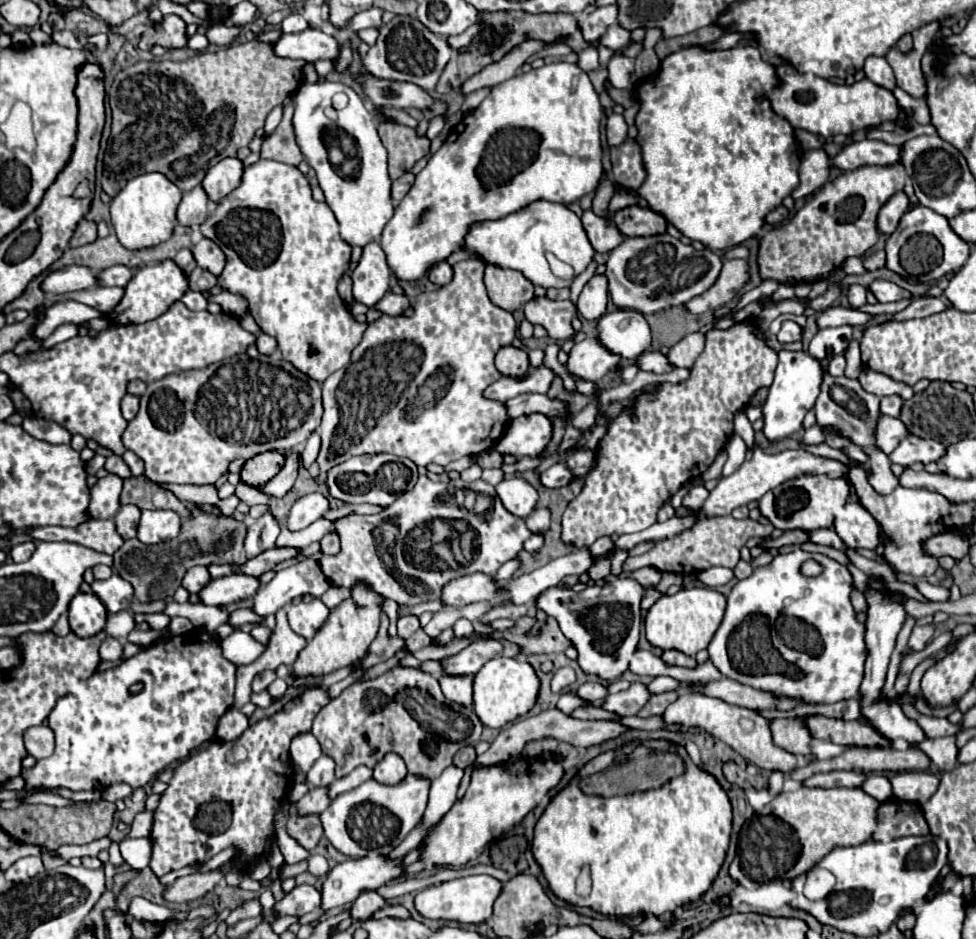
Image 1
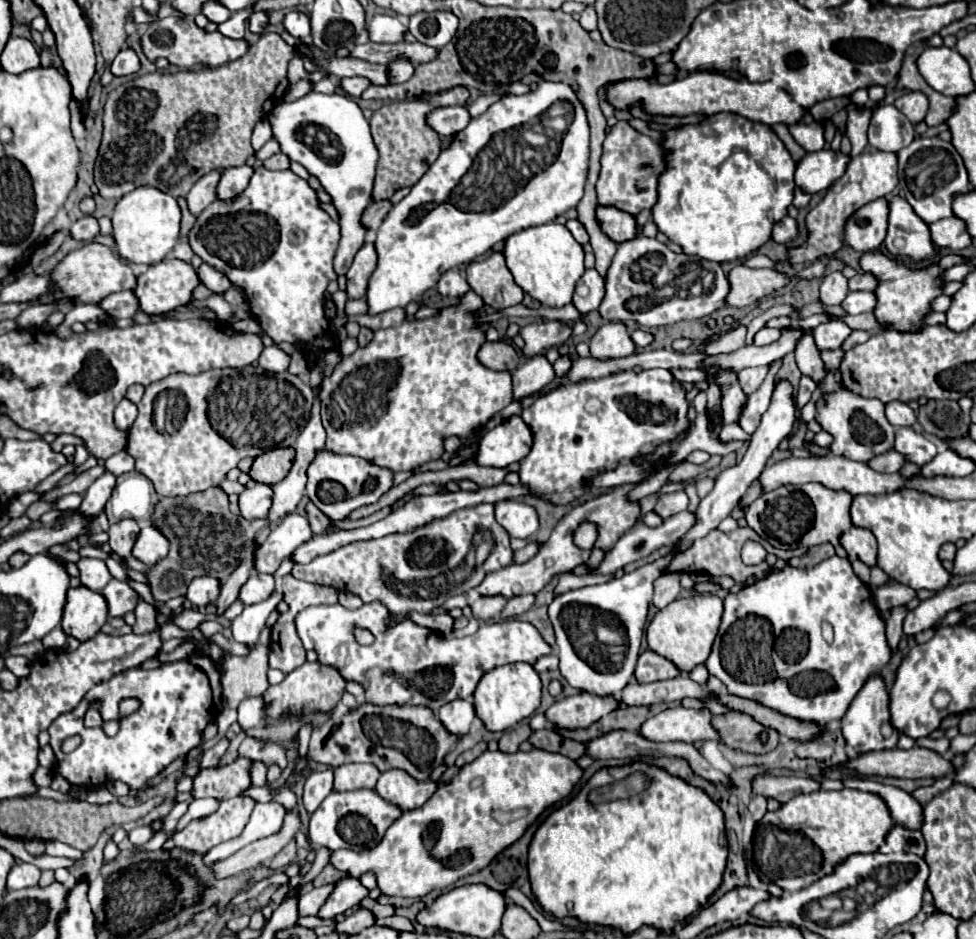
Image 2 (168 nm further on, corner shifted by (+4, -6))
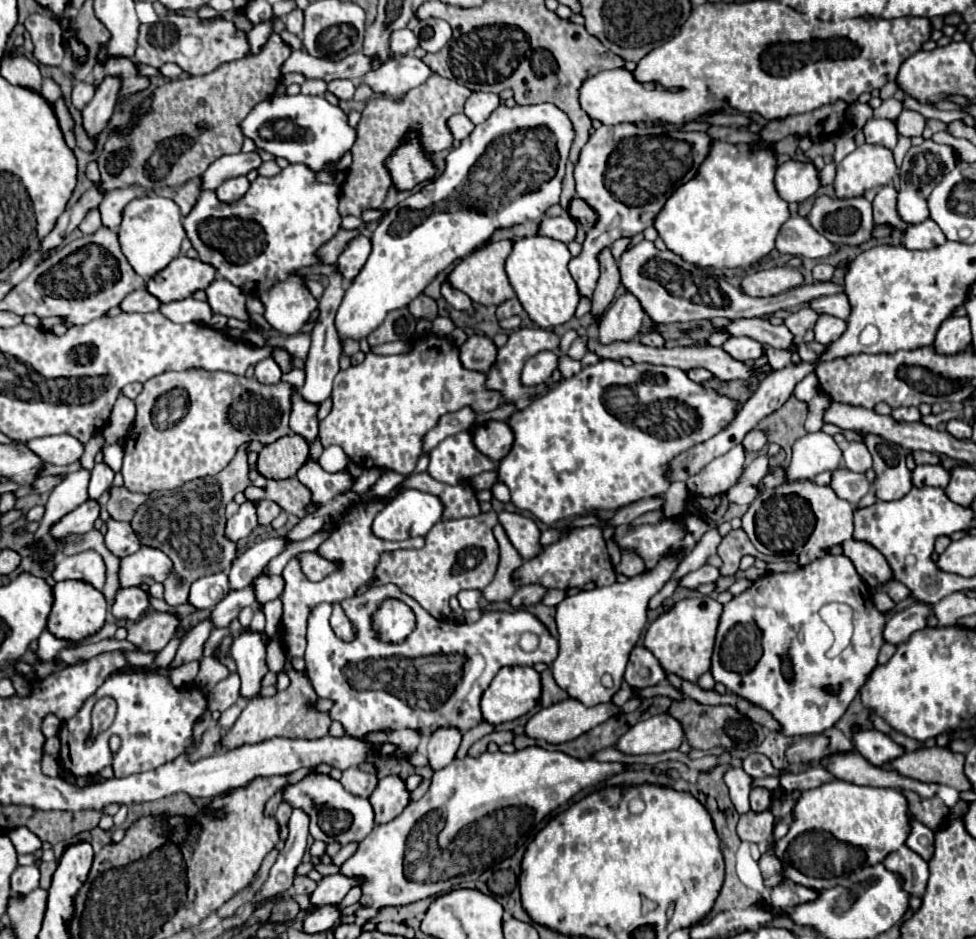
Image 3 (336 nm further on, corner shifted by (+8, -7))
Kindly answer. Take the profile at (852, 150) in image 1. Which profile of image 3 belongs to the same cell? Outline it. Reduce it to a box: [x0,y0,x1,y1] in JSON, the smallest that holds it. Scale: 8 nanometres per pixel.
[775,159,821,203]

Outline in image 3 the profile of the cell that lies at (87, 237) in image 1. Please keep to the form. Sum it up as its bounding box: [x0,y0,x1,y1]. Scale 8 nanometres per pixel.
[79,209,101,235]

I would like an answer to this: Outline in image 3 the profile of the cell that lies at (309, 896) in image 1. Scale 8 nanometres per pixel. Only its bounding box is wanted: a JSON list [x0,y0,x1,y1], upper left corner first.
[311,875,361,907]

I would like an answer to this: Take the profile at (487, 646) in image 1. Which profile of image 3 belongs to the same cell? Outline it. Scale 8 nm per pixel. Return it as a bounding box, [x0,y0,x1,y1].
[305,583,557,737]

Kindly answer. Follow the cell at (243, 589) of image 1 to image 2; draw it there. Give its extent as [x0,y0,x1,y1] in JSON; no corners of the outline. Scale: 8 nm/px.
[239,572,275,604]

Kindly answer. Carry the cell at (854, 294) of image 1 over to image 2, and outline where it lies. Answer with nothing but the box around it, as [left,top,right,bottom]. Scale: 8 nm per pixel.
[821,272,849,306]

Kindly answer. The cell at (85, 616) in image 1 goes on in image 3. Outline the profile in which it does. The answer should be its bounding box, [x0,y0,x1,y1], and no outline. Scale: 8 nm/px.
[47,581,107,641]

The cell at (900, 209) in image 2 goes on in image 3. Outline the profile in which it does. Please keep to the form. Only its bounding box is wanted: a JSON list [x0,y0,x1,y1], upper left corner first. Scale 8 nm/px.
[873,187,905,235]

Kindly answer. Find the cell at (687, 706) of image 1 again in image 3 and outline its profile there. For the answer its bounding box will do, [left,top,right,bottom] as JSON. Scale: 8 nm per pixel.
[617,713,685,755]

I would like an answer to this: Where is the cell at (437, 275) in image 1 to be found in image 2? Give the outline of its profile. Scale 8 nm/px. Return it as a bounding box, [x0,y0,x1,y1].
[437,270,469,298]

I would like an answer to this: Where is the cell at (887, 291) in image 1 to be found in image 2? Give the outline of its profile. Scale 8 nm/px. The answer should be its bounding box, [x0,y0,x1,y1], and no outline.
[841,292,875,314]

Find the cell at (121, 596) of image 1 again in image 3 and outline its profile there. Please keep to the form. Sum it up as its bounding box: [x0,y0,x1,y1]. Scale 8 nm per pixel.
[111,587,149,621]

